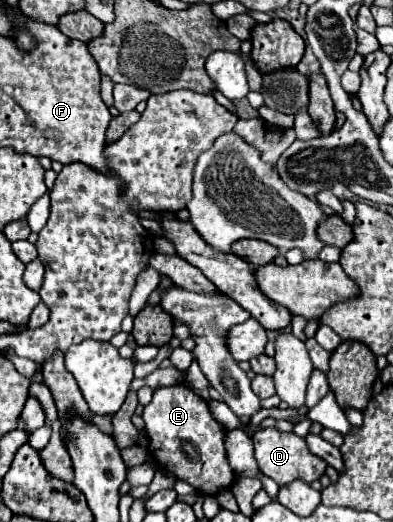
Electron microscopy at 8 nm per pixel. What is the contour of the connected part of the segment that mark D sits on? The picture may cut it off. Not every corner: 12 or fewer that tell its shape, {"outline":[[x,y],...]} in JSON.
{"outline":[[276,427],[252,435],[260,471],[278,485],[312,483],[326,461]]}

